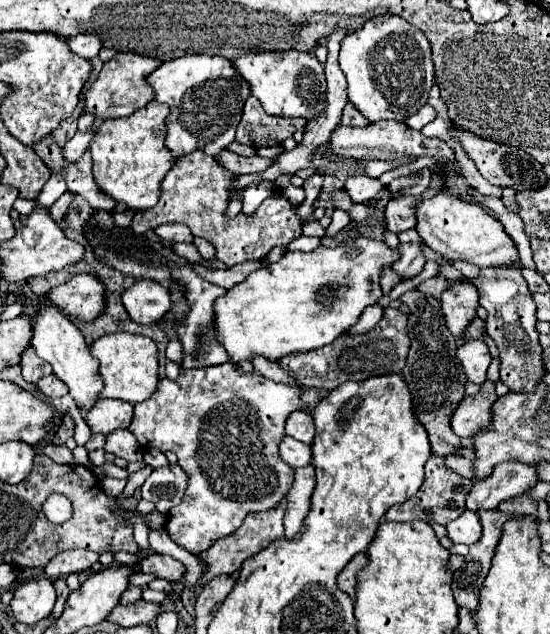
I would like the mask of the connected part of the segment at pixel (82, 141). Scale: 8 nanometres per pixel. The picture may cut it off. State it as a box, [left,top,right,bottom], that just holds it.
[65,125,95,161]

